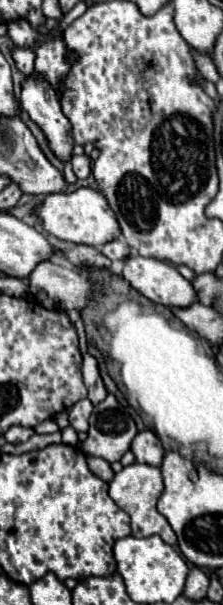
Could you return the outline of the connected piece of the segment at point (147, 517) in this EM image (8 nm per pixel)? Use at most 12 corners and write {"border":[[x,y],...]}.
{"border":[[125,466],[109,496],[131,518],[133,536],[177,536],[155,504],[163,492],[157,466]]}

